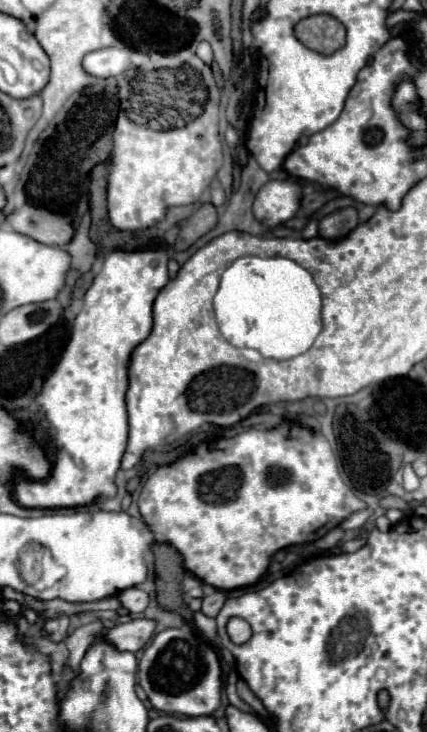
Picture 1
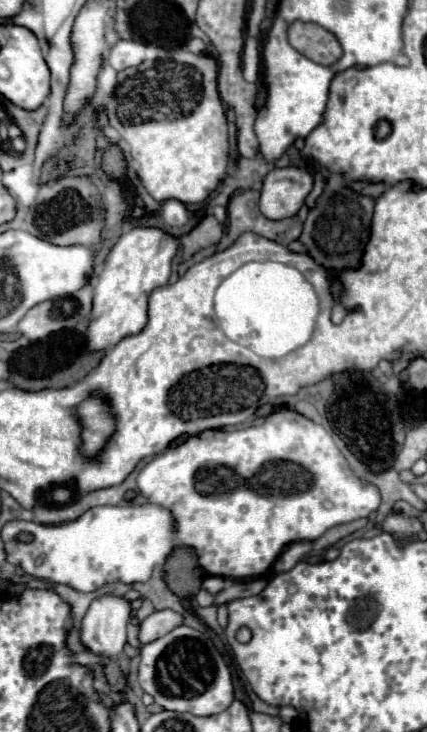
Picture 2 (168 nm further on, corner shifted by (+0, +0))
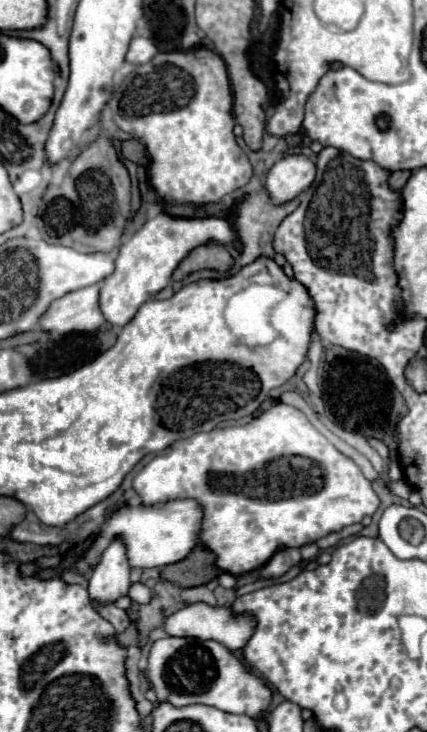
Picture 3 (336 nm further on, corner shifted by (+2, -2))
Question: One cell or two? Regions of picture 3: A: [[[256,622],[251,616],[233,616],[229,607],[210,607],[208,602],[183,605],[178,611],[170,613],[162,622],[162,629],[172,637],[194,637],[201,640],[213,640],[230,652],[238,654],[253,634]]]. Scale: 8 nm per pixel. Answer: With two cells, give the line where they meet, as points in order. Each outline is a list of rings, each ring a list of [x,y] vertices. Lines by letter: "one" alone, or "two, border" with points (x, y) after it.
A: one

